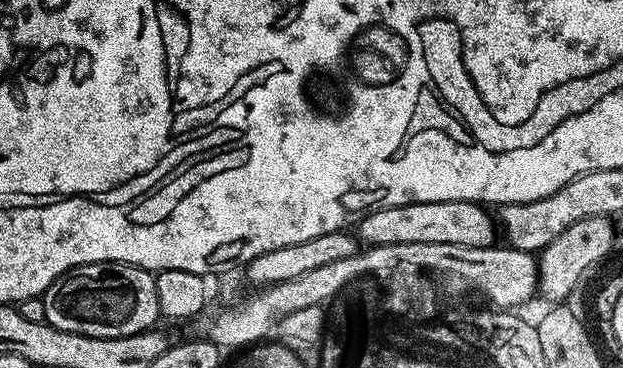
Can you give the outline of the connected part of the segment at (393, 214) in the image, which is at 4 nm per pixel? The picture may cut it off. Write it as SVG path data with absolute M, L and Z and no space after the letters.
M416 202L391 208L376 208L361 217L356 236L363 245L389 244L459 244L488 248L495 243L496 220L481 204L460 202Z

